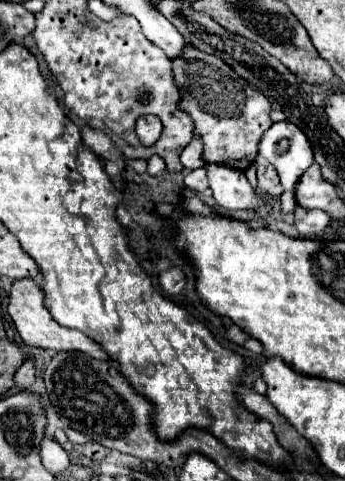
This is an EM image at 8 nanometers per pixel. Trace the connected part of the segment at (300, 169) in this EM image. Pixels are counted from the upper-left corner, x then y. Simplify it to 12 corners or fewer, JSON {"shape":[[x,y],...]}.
{"shape":[[273,123],[259,155],[279,173],[285,191],[313,163],[305,133]]}

